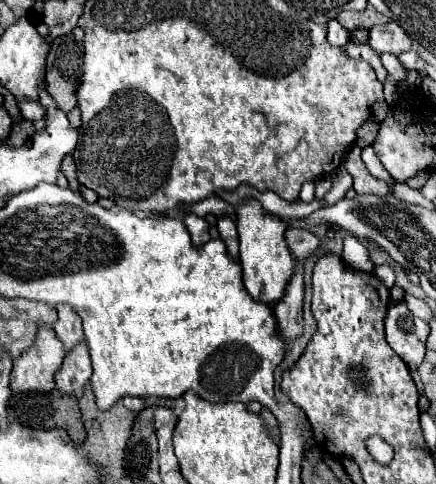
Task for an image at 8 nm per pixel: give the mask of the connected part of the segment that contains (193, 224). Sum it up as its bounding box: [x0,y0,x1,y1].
[184,213,210,247]

